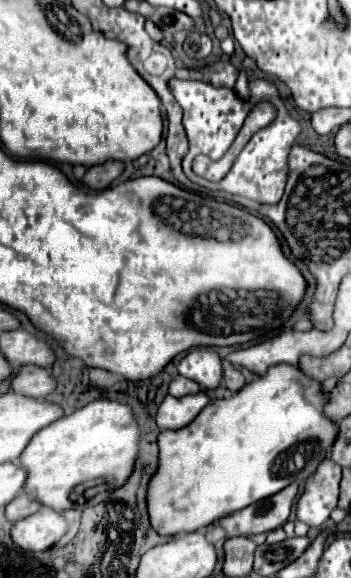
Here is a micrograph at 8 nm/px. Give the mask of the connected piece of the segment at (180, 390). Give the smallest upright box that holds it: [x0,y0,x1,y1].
[170,377,200,397]

